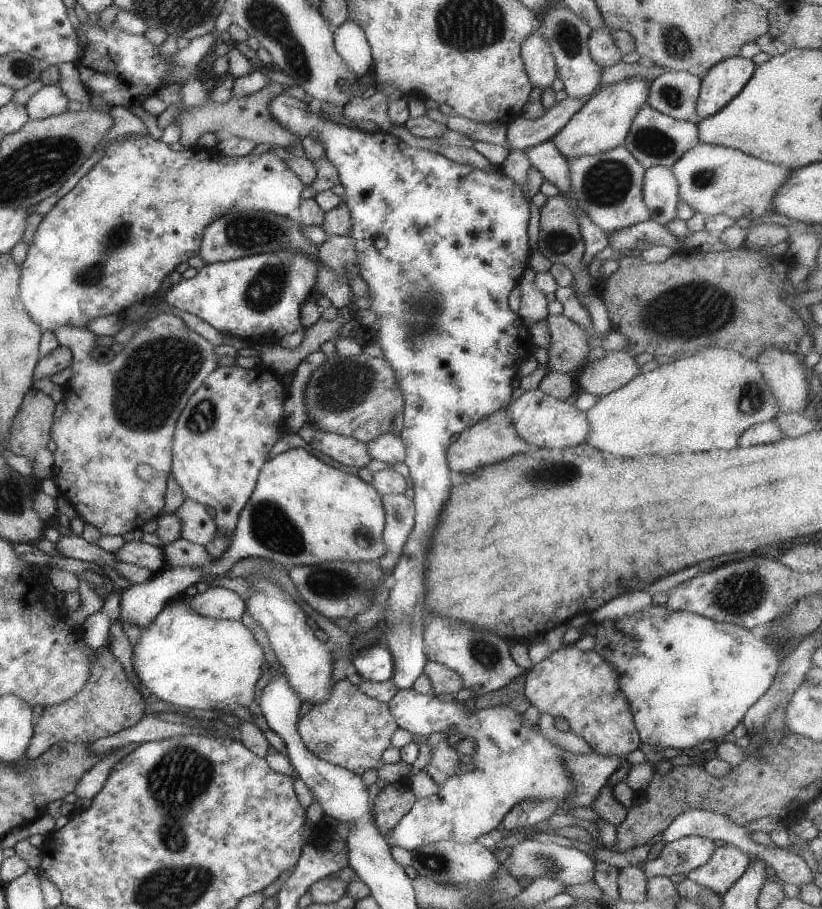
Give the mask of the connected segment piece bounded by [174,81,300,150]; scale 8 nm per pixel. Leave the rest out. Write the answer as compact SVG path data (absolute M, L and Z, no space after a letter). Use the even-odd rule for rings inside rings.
M272 81L262 90L245 97L232 95L228 102L213 102L209 99L196 108L186 107L186 110L182 114L178 114L174 120L174 124L180 128L180 144L184 149L193 150L200 136L212 132L217 137L218 142L236 136L236 138L250 140L256 145L270 144L270 146L278 146L284 149L290 148L300 139L290 130L286 130L282 124L278 124L278 120L274 120L274 116L270 114L270 100L274 100L279 94L285 94L287 89L287 85Z

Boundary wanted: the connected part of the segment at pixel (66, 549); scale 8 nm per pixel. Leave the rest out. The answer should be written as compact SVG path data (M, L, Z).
M62 536L56 542L56 550L62 554L63 557L78 559L81 561L92 562L98 567L103 569L115 568L117 563L117 556L102 550L96 544L90 544L83 537L75 536Z

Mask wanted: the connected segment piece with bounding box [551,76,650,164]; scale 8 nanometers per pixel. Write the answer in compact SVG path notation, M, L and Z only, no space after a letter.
M626 78L622 82L606 85L596 96L592 96L574 116L551 138L558 146L560 154L572 164L574 158L580 158L584 154L600 154L608 152L624 142L628 136L630 126L638 110L647 104L650 83L644 78Z

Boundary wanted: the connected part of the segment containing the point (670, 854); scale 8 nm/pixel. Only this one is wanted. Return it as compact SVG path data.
M690 835L677 841L668 838L659 856L639 864L644 868L646 878L672 874L687 875L691 870L706 864L716 850L712 839Z

